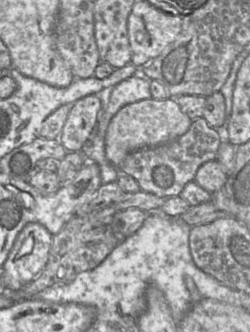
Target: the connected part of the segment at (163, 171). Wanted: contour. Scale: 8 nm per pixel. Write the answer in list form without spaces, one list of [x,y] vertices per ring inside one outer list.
[[[200,117],[194,119],[187,132],[175,140],[130,152],[117,169],[120,173],[132,176],[145,192],[160,197],[174,197],[180,195],[184,186],[194,180],[201,165],[216,159],[220,144],[217,129],[211,127],[204,117]]]

